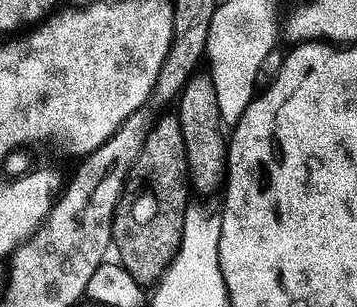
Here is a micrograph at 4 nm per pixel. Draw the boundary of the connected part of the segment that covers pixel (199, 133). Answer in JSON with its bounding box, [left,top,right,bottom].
[176,72,228,194]

